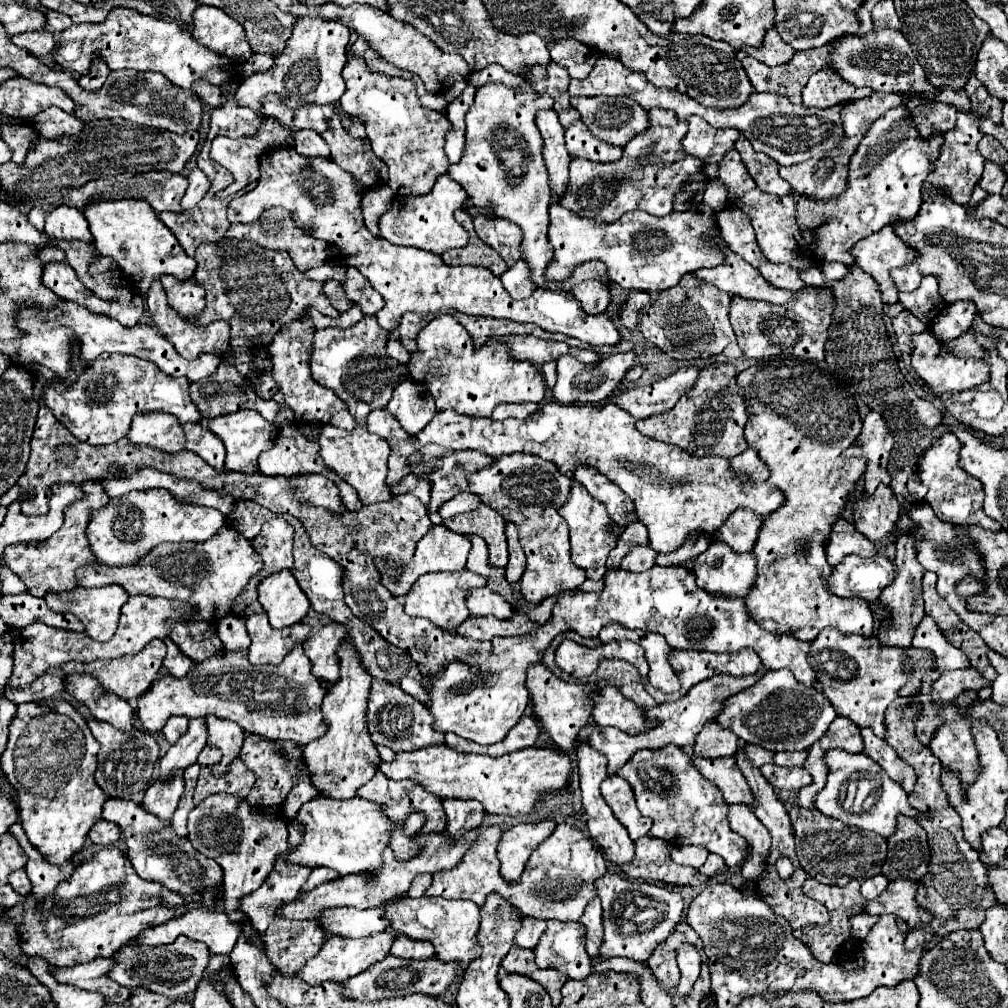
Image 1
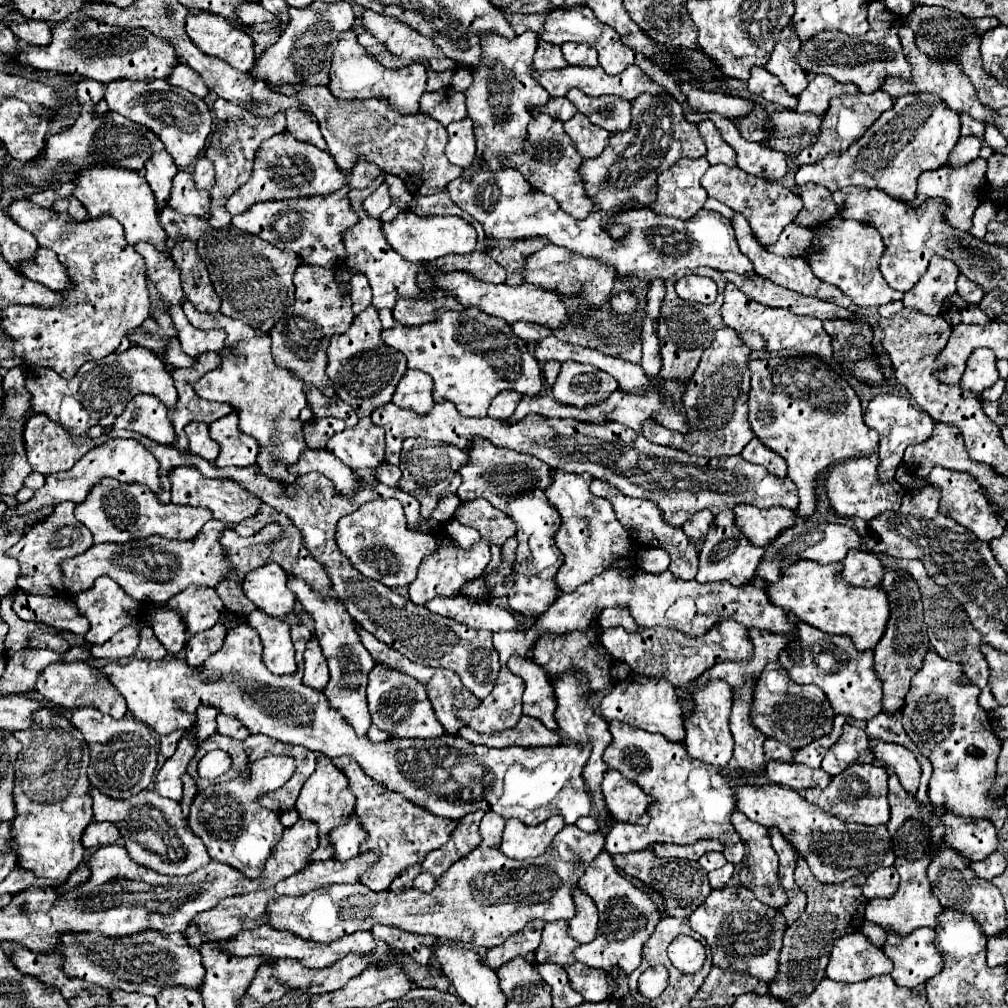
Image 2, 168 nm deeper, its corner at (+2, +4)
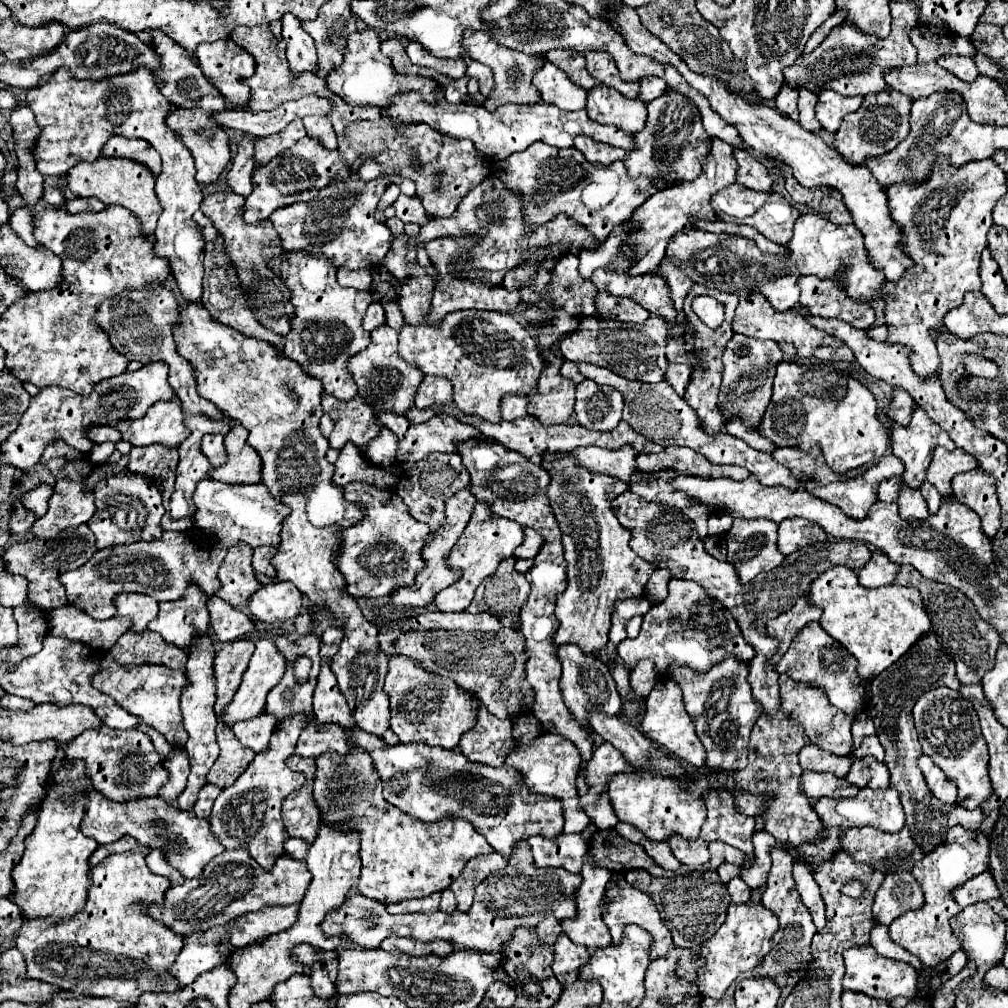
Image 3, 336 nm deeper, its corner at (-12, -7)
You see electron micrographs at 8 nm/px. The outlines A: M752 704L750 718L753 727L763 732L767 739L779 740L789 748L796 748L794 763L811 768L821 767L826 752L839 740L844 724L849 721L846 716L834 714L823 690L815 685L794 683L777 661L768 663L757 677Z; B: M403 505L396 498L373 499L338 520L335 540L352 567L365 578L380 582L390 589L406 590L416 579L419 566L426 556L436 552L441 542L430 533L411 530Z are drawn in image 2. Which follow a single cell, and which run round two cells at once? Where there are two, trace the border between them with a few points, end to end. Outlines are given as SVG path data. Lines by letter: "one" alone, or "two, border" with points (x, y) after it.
A: two, border (835, 715), (828, 733), (797, 749)
B: one

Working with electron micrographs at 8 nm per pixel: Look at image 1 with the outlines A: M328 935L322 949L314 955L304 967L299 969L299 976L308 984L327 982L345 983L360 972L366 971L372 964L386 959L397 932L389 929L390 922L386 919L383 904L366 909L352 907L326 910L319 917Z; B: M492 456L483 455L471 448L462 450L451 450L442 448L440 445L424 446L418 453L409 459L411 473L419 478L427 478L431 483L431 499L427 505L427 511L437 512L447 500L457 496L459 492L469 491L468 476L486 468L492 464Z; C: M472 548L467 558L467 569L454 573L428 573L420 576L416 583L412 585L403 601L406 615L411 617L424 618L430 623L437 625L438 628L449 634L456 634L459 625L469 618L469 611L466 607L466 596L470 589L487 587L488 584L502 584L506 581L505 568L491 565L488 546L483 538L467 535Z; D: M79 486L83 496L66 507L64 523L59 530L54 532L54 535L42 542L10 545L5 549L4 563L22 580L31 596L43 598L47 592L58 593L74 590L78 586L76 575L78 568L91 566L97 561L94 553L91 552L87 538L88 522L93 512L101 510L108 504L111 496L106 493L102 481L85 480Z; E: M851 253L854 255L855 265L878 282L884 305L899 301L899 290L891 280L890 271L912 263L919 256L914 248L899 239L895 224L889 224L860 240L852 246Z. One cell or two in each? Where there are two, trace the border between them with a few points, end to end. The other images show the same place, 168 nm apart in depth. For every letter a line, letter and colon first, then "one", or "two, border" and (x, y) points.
A: two, border (388, 929), (359, 938), (339, 934), (330, 934), (328, 936)
B: one
C: two, border (466, 569), (482, 575), (489, 583)
D: one
E: one

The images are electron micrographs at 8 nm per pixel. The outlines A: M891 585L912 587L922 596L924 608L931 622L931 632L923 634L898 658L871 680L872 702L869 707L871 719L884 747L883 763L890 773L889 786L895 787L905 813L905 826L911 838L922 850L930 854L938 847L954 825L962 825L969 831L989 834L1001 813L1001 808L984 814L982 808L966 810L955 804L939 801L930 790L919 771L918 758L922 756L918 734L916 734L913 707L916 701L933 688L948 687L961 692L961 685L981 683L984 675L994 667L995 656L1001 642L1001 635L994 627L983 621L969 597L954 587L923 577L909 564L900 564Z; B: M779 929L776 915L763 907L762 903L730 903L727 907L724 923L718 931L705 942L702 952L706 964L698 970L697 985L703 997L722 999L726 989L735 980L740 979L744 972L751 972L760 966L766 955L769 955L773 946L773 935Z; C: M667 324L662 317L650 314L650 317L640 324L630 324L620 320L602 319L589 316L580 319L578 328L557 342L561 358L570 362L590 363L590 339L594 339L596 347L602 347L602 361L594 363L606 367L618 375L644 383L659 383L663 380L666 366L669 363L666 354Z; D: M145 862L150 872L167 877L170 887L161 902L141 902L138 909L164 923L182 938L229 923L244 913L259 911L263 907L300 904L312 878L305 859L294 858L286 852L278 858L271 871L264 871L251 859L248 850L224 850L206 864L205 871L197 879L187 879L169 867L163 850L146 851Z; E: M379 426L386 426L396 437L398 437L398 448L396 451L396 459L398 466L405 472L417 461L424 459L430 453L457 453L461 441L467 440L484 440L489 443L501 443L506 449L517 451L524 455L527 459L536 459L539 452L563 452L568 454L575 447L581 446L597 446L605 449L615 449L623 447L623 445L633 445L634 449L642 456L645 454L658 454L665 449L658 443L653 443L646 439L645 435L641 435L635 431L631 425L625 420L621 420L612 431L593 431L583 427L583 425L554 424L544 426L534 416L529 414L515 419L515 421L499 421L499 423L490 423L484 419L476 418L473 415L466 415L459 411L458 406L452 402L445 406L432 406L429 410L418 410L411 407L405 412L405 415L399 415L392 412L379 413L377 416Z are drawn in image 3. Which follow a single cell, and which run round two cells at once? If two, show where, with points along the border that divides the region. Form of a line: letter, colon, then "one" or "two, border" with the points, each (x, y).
A: two, border (931, 632), (936, 635), (936, 640), (951, 657), (954, 663), (955, 677), (961, 684)
B: one
C: one
D: one
E: two, border (404, 416), (418, 423), (438, 413), (453, 414), (475, 426), (486, 437), (497, 441)

